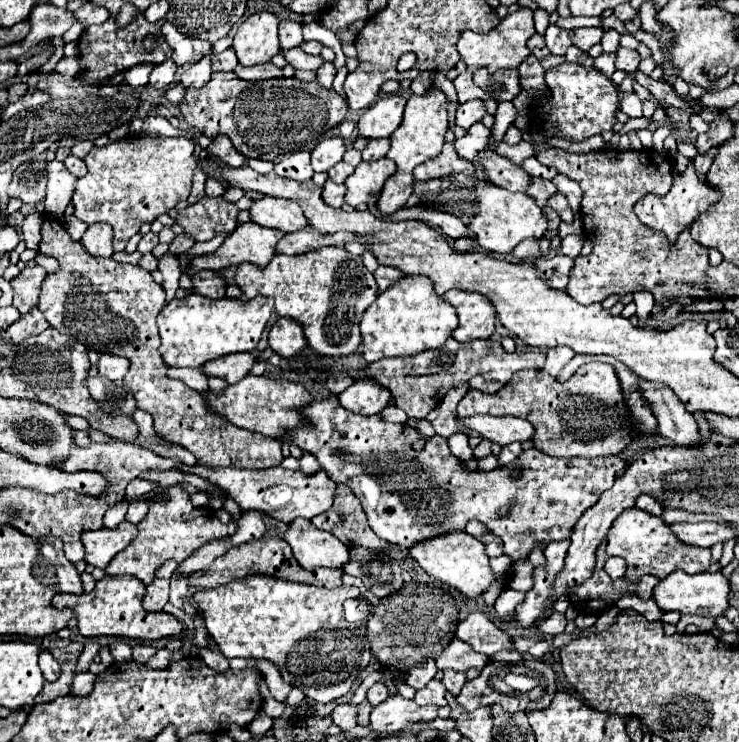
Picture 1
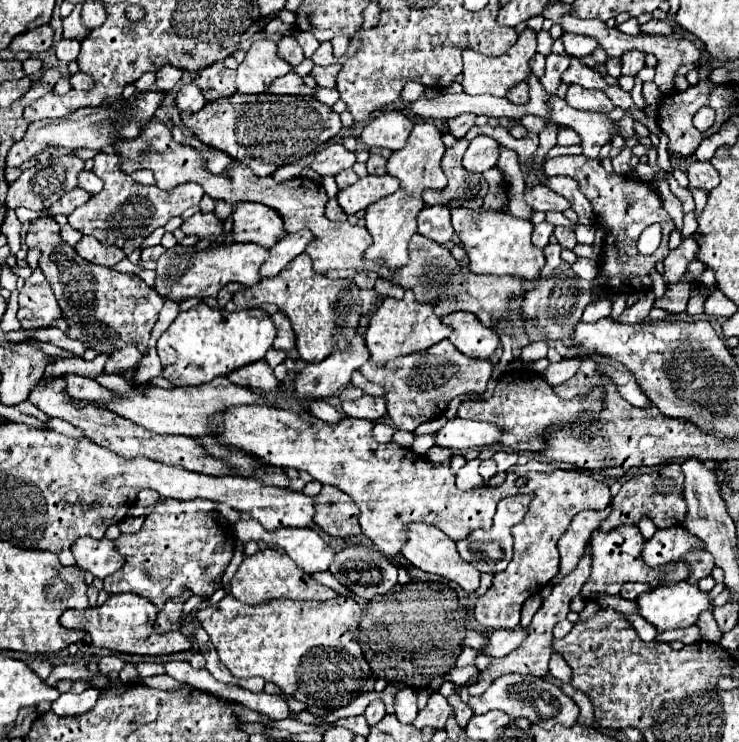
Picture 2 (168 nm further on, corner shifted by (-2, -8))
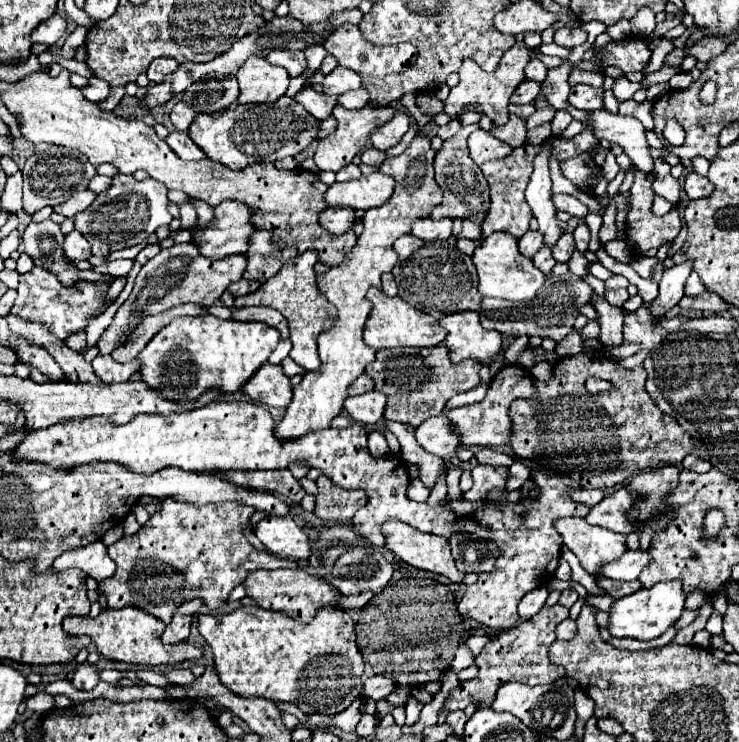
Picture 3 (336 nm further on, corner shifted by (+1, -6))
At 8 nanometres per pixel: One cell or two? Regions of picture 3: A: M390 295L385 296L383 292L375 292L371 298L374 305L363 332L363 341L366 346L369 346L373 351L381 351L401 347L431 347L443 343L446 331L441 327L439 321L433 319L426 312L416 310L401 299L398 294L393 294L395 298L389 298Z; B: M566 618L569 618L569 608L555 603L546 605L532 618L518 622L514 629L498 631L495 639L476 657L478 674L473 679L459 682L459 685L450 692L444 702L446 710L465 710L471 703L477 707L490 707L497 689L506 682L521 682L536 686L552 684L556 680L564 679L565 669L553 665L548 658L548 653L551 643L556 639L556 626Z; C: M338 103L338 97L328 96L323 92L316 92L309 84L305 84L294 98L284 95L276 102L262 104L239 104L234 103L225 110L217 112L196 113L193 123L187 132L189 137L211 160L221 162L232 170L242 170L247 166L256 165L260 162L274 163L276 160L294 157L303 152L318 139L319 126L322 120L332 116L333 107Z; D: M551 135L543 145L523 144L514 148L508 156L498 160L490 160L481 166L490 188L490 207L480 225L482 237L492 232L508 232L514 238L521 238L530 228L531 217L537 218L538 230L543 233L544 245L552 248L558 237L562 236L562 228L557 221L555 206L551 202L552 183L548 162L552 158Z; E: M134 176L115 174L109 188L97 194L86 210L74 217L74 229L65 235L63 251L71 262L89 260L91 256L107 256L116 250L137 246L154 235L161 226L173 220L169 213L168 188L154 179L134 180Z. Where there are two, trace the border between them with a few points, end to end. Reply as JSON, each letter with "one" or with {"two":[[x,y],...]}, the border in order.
{"A":"one","B":"one","C":{"two":[[293,99],[307,109],[321,120]]},"D":{"two":[[542,145],[533,156],[532,171],[523,193],[533,216]]},"E":{"two":[[74,229],[77,229],[84,235],[90,245],[90,250],[94,254]]}}

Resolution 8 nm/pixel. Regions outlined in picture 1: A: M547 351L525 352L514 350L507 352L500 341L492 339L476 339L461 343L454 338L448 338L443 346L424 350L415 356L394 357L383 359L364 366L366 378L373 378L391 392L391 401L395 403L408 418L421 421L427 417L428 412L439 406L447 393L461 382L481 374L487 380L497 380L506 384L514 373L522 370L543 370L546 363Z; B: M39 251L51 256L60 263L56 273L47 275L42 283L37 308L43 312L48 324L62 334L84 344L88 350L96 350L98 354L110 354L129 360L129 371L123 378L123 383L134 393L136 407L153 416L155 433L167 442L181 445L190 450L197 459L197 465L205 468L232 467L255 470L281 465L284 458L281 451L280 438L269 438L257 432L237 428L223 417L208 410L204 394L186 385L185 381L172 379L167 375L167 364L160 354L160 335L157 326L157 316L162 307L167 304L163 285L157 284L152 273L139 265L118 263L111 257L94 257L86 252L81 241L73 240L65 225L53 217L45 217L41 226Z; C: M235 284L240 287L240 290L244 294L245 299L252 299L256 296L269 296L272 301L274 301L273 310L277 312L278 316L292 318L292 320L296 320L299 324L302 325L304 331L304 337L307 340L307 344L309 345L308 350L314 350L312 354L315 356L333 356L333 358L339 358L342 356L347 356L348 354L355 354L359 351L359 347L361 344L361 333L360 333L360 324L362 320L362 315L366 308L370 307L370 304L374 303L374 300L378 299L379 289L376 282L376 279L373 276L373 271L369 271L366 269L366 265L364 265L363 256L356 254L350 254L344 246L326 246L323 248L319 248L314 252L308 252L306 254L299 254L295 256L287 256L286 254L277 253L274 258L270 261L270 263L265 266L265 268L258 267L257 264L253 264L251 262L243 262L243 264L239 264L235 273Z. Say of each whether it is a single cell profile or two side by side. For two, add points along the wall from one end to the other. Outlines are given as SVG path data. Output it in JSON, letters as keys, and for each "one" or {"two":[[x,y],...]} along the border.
{"A":"one","B":"one","C":"one"}

